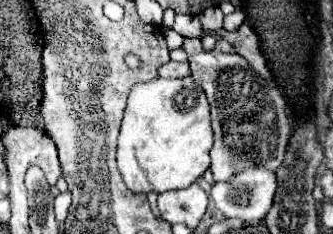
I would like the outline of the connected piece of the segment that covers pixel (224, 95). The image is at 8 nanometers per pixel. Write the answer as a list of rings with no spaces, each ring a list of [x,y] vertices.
[[[185,38],[183,50],[189,56],[191,76],[205,90],[211,106],[211,126],[215,144],[211,150],[211,172],[215,180],[229,180],[231,174],[247,166],[279,166],[291,136],[285,100],[263,76],[259,76],[239,54],[219,50],[205,52],[199,38]]]

